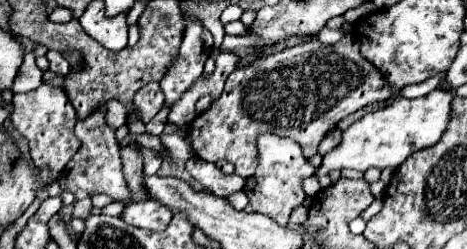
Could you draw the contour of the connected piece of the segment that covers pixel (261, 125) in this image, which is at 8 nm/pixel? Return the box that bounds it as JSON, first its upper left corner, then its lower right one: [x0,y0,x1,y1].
[188,34,396,178]

